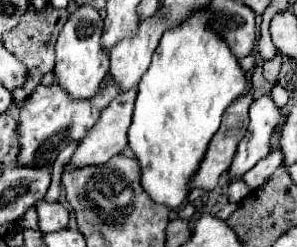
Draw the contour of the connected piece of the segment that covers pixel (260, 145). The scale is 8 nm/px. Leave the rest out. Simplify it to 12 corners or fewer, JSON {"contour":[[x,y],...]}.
{"contour":[[269,96],[253,100],[247,134],[229,168],[243,176],[271,150],[281,112]]}

